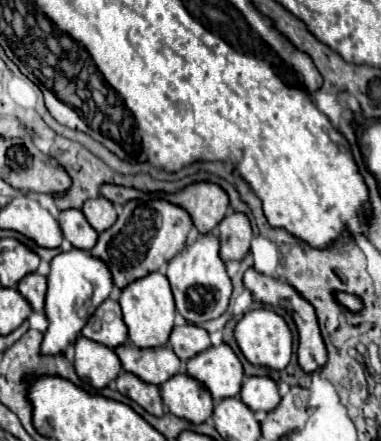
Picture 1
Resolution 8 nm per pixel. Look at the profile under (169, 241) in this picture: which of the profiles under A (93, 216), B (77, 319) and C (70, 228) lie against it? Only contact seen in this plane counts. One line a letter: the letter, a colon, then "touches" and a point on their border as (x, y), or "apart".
A: touches (112, 224)
B: touches (107, 268)
C: touches (95, 243)

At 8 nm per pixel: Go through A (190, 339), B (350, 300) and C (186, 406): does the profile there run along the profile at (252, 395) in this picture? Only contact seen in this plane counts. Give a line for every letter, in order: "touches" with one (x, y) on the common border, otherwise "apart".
A: apart
B: apart
C: apart

